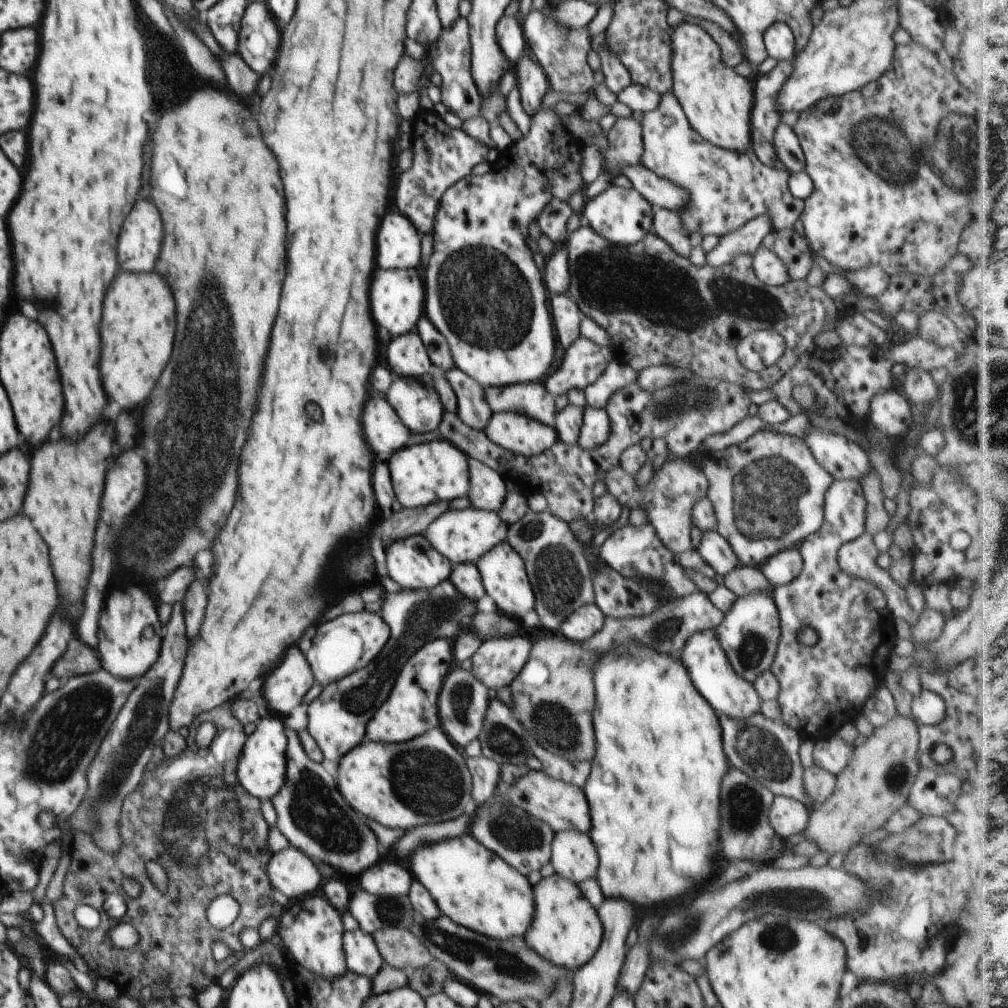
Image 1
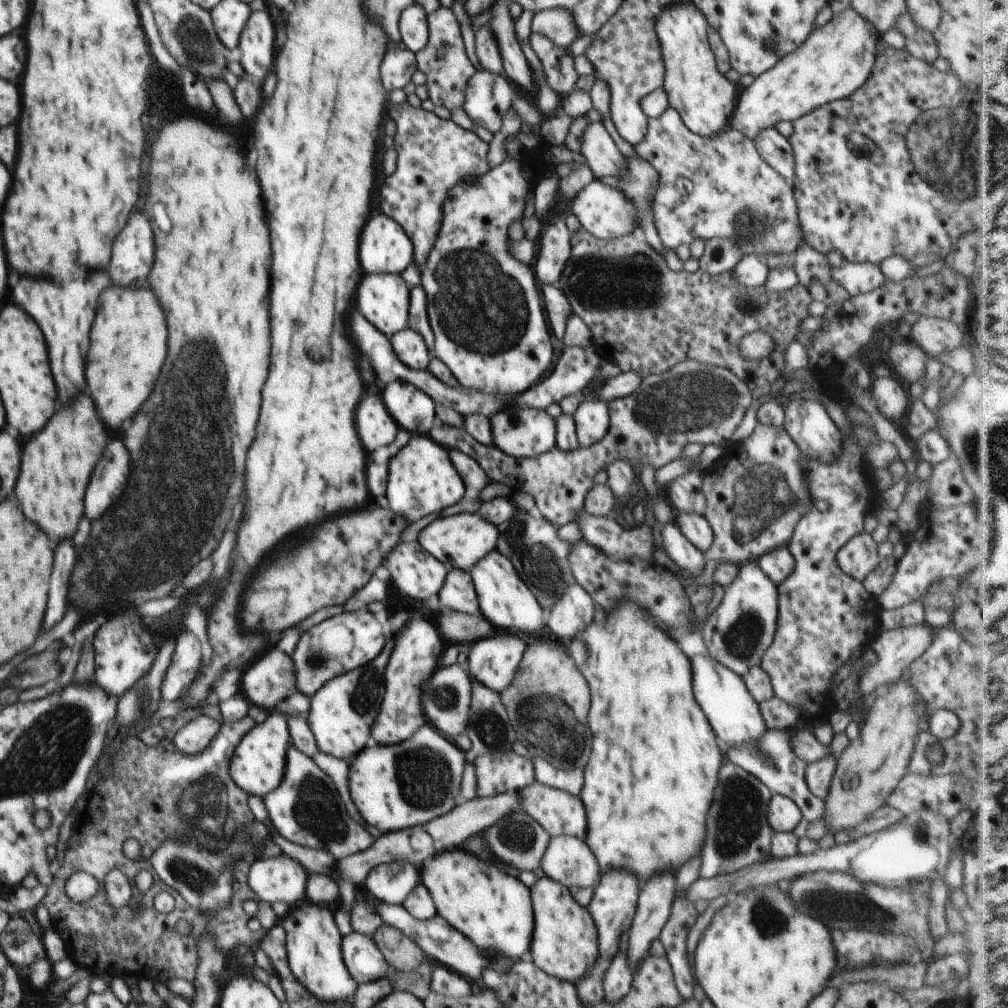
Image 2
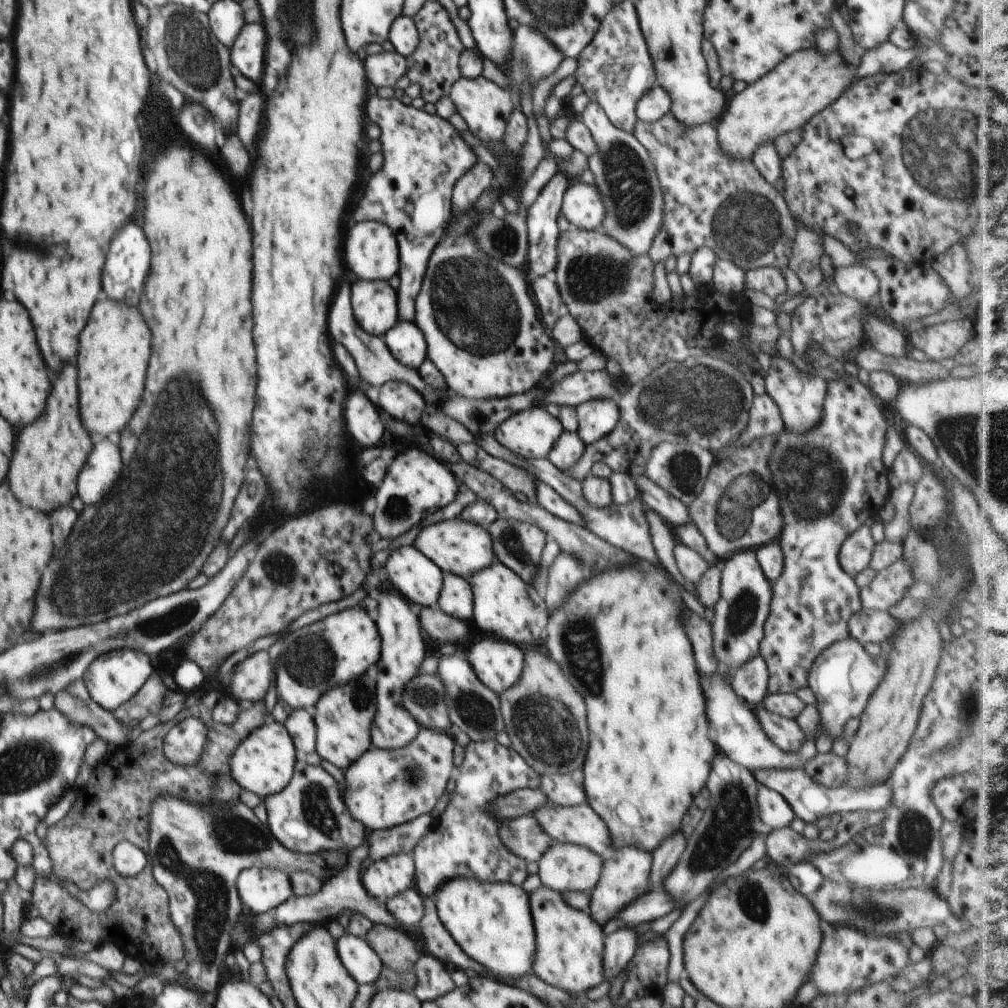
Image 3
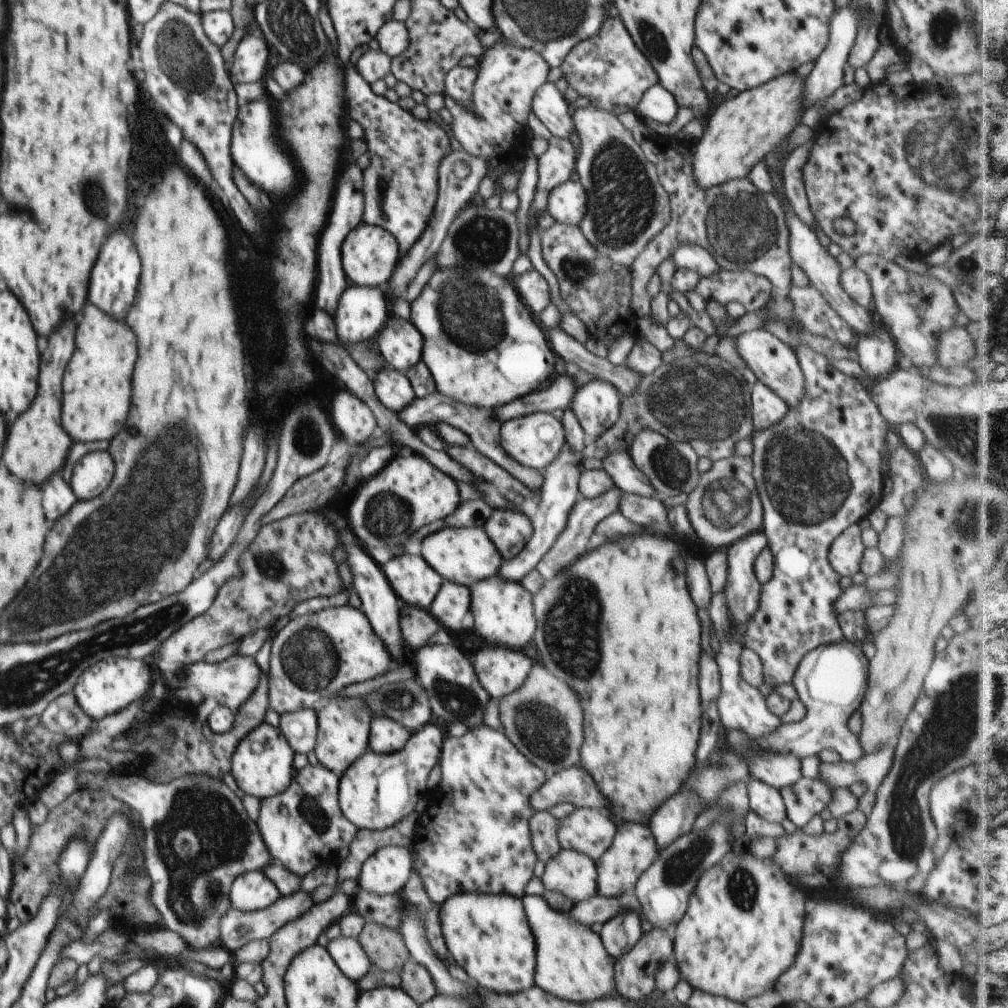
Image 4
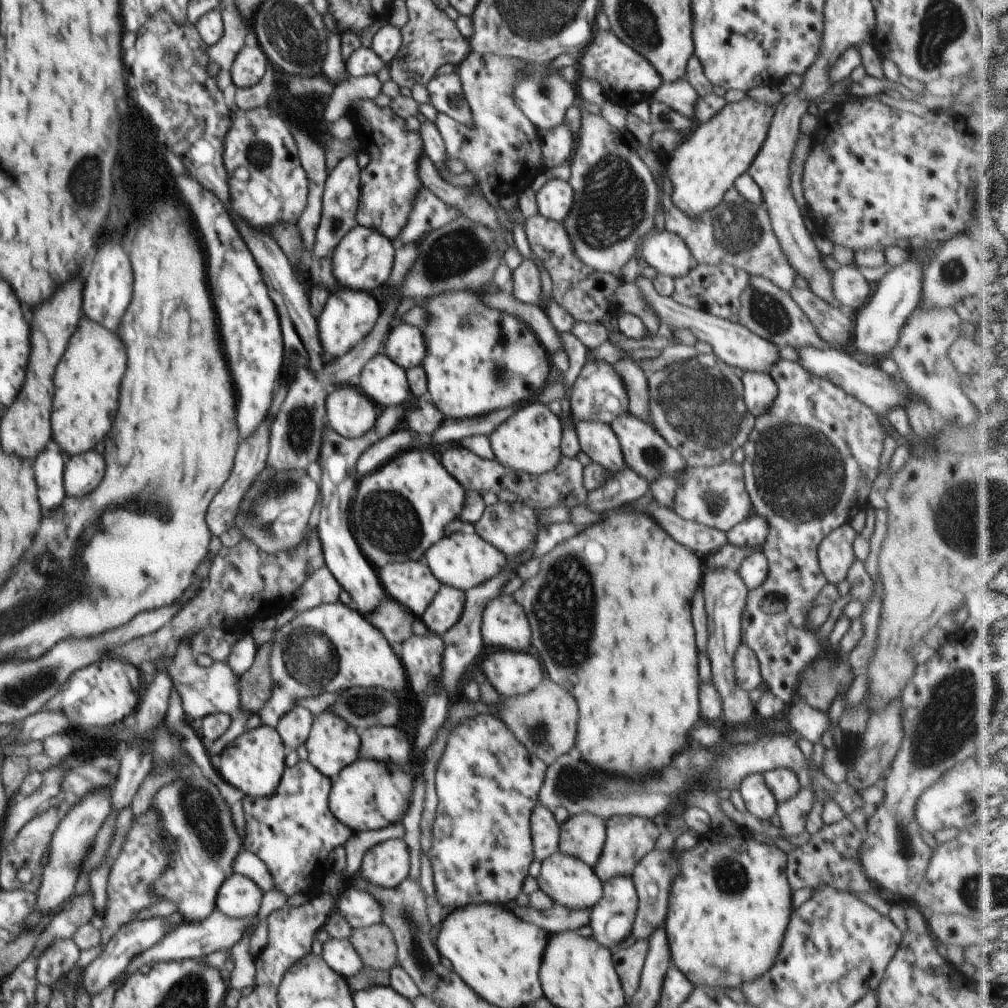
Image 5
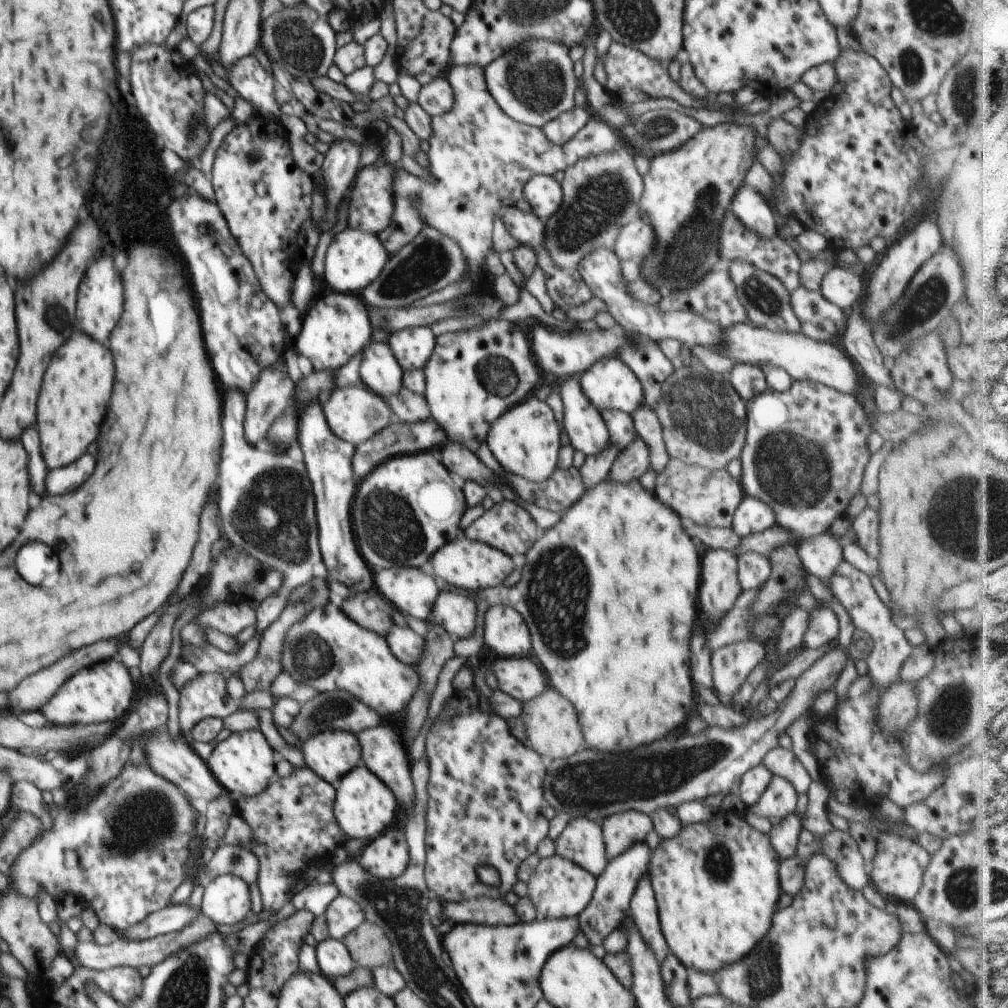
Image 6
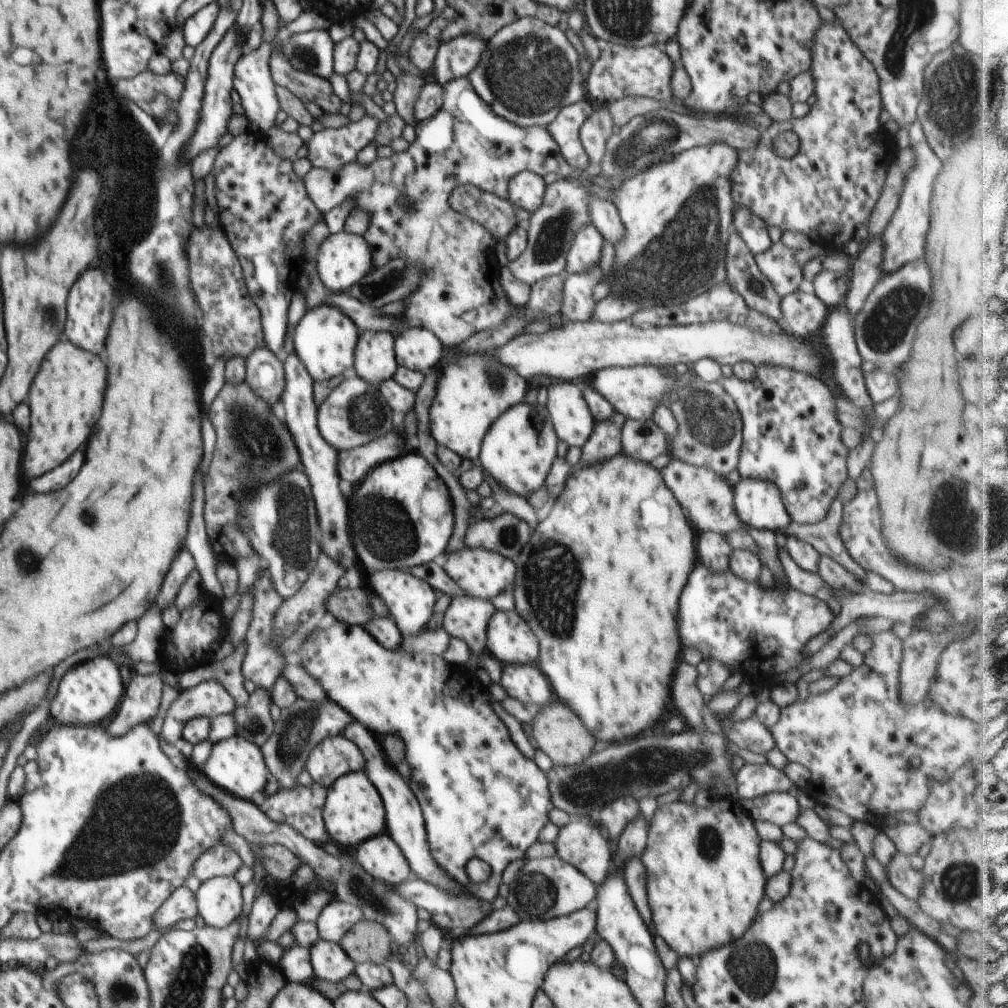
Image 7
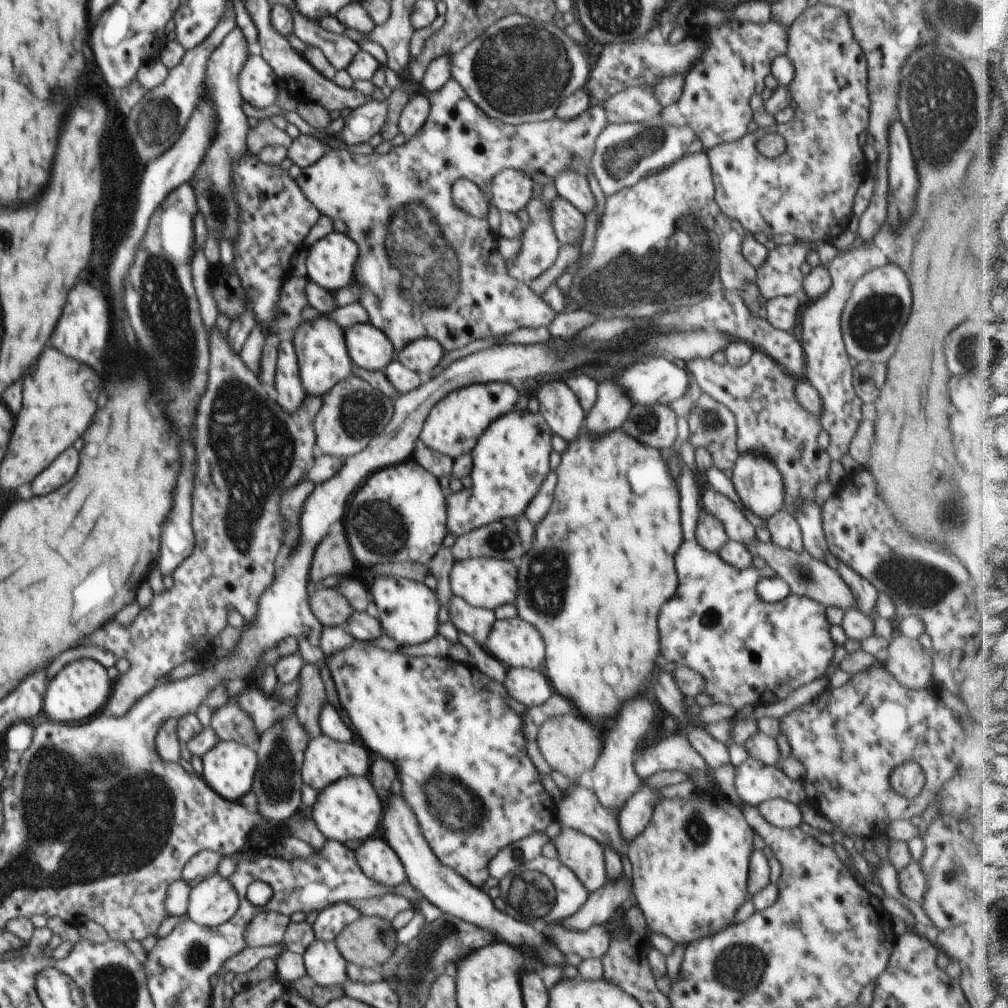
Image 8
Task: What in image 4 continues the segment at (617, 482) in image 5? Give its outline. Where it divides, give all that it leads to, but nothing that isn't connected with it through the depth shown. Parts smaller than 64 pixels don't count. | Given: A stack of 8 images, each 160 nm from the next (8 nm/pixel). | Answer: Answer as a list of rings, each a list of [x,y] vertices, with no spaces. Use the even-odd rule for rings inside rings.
[[[615,486],[613,489],[602,493],[599,497],[593,499],[580,498],[572,507],[564,530],[556,539],[556,542],[554,542],[552,548],[542,557],[542,560],[536,566],[536,569],[546,581],[552,580],[560,570],[564,570],[572,562],[576,562],[578,556],[582,556],[582,554],[588,552],[588,544],[590,544],[590,536],[592,536],[594,528],[600,520],[604,520],[604,518],[619,510],[619,498],[622,493],[623,491]]]

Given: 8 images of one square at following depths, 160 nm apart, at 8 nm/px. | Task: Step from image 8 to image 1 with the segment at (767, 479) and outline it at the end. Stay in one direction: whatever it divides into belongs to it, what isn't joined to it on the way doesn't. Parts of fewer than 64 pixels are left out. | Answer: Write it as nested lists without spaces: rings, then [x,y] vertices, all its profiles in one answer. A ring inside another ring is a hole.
[[[760,591],[758,594],[738,598],[732,608],[725,612],[716,632],[732,668],[746,682],[754,684],[758,676],[771,667],[780,640],[779,610],[772,595],[769,591]]]

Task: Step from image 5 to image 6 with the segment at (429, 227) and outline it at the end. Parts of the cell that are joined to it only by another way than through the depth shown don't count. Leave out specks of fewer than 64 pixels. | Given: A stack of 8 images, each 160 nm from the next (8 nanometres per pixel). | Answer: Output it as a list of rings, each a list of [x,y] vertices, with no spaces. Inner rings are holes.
[[[454,65],[449,74],[448,80],[450,86],[452,86],[454,91],[454,106],[453,109],[450,110],[449,113],[444,113],[441,115],[435,115],[431,117],[431,125],[433,128],[432,136],[429,138],[430,150],[427,153],[428,158],[430,160],[430,167],[426,168],[430,170],[436,178],[438,178],[438,184],[429,184],[428,182],[424,182],[423,180],[418,179],[418,177],[408,173],[400,166],[395,168],[395,181],[394,181],[394,196],[395,196],[395,211],[392,217],[392,224],[387,226],[382,232],[377,234],[377,237],[380,239],[380,242],[385,246],[385,249],[392,254],[392,252],[396,253],[399,251],[404,244],[408,244],[410,240],[414,240],[416,236],[418,236],[418,232],[420,232],[420,228],[422,228],[422,222],[424,224],[430,224],[432,228],[436,228],[436,230],[440,230],[440,232],[444,232],[444,234],[448,234],[448,236],[452,236],[456,242],[460,245],[462,252],[466,255],[469,266],[467,267],[467,272],[465,275],[470,275],[474,272],[474,274],[478,274],[477,284],[475,285],[473,292],[489,294],[492,292],[494,294],[494,286],[490,284],[490,280],[488,280],[488,274],[490,273],[490,278],[492,278],[493,274],[490,272],[490,269],[483,266],[485,262],[485,257],[488,251],[492,248],[492,223],[494,222],[494,216],[503,215],[504,211],[508,207],[514,207],[516,202],[523,197],[523,188],[527,181],[529,181],[533,176],[536,175],[553,175],[558,170],[565,171],[569,166],[572,166],[575,162],[578,162],[578,159],[589,157],[590,155],[599,155],[600,153],[607,153],[613,151],[614,148],[622,141],[621,136],[617,133],[615,129],[613,129],[610,125],[607,125],[604,121],[600,120],[600,118],[593,119],[591,118],[586,126],[583,126],[578,132],[576,136],[573,136],[566,144],[562,146],[555,145],[553,142],[547,140],[544,131],[541,128],[536,128],[526,123],[521,123],[516,119],[510,118],[501,108],[500,105],[494,100],[492,93],[489,91],[485,81],[485,70],[484,67],[480,65]]]

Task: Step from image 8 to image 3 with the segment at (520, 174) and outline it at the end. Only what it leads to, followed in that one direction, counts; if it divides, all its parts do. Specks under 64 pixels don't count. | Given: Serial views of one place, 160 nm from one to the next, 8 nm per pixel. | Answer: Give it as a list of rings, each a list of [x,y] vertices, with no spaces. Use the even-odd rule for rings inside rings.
[[[583,182],[567,188],[563,196],[562,214],[572,228],[594,231],[606,218],[606,207],[602,193],[596,185]]]

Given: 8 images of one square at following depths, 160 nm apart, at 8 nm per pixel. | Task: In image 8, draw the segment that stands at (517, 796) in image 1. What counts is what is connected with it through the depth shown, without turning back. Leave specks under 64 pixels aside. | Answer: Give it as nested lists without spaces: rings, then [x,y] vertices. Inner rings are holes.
[[[561,827],[560,833],[552,840],[559,859],[592,892],[602,888],[607,881],[605,848],[591,836],[570,828]]]

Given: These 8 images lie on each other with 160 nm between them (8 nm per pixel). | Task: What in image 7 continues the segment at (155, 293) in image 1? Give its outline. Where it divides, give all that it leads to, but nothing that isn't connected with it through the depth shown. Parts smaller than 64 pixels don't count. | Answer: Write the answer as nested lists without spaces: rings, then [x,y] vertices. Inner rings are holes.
[[[68,340],[58,341],[44,357],[30,388],[30,440],[24,454],[24,472],[34,478],[60,466],[80,448],[102,412],[106,390],[106,366],[98,354],[90,354]]]

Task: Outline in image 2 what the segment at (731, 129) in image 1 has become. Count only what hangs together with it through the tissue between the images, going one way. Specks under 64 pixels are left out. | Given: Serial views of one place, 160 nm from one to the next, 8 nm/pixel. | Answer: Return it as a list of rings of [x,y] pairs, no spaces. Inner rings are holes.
[[[692,2],[669,5],[655,20],[665,66],[662,87],[666,91],[669,106],[678,111],[692,132],[710,138],[729,128],[738,94],[737,83],[730,82],[717,67],[715,54],[707,39],[708,25],[706,17]]]

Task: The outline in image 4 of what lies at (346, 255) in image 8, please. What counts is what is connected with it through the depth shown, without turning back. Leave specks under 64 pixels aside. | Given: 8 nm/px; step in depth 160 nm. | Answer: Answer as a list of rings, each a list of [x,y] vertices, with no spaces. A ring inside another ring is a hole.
[[[360,224],[350,236],[344,240],[342,246],[342,264],[344,272],[354,285],[382,288],[391,280],[392,272],[399,263],[399,246],[397,240],[382,227],[369,224]]]

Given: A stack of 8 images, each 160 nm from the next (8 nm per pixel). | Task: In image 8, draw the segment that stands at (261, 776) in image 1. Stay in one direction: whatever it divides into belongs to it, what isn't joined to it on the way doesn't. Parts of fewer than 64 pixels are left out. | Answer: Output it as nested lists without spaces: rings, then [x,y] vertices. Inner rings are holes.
[[[220,741],[203,756],[201,777],[215,793],[240,802],[251,792],[258,768],[256,748],[236,741]]]

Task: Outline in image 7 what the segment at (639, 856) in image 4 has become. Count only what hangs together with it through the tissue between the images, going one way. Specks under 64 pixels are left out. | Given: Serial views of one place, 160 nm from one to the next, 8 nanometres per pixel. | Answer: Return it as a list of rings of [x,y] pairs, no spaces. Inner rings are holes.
[[[621,797],[604,805],[600,809],[599,822],[602,834],[617,844],[629,822],[636,819],[640,812],[638,801],[632,797]]]

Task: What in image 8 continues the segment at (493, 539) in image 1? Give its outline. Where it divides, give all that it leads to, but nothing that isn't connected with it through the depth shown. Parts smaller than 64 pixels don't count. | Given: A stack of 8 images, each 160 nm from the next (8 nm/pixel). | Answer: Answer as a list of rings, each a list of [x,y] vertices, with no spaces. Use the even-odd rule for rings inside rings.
[[[474,557],[455,561],[449,574],[451,589],[454,595],[462,597],[469,605],[494,610],[502,604],[514,604],[518,592],[518,571],[512,561],[490,557]]]

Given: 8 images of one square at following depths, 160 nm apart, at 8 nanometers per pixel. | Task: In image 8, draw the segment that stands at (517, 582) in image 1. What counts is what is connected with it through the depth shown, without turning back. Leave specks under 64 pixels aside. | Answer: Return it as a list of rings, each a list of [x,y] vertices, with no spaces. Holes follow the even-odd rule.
[[[518,615],[511,619],[495,619],[484,647],[507,668],[543,669],[545,644],[542,635]]]

